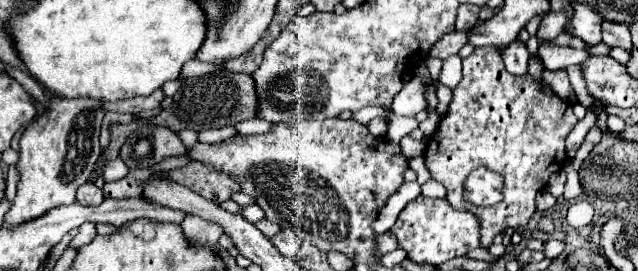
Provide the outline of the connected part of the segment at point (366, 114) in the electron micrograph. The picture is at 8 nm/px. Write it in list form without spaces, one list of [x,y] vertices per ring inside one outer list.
[[[362,108],[358,112],[352,114],[352,120],[360,122],[360,124],[368,124],[372,118],[384,118],[388,120],[388,112],[382,110],[382,108]]]

